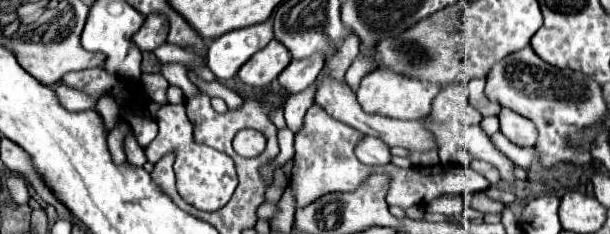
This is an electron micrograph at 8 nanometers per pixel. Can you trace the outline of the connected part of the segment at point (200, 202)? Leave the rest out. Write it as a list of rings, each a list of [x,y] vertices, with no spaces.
[[[168,104],[156,110],[156,122],[158,122],[158,136],[150,142],[148,148],[148,160],[156,162],[162,158],[162,154],[174,152],[174,173],[178,193],[188,204],[196,206],[198,210],[214,212],[222,208],[234,194],[236,188],[236,170],[234,162],[228,154],[218,152],[214,148],[208,148],[204,144],[194,142],[192,124],[184,112],[184,104]]]

